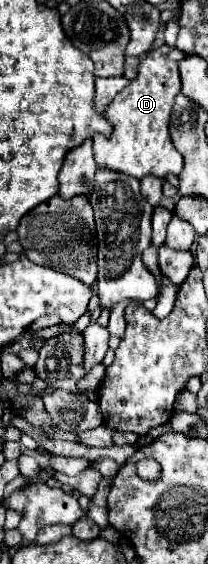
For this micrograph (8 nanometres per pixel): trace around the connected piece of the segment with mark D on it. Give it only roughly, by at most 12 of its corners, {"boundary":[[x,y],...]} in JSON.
{"boundary":[[164,44],[106,108],[98,166],[180,174],[168,124],[184,54]]}

